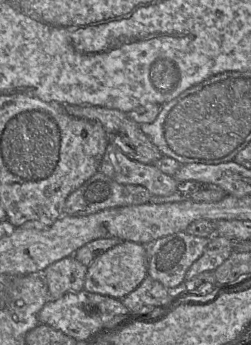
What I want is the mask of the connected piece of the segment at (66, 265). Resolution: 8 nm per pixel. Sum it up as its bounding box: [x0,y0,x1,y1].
[41,256,87,300]

